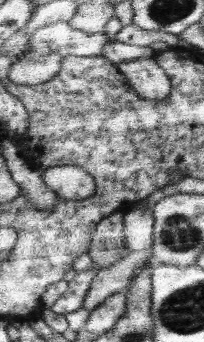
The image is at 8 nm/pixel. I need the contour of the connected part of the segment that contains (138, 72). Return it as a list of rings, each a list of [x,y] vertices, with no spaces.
[[[155,58],[133,59],[120,63],[119,66],[141,97],[164,100],[171,95],[173,79],[167,75],[167,71],[157,63]]]

